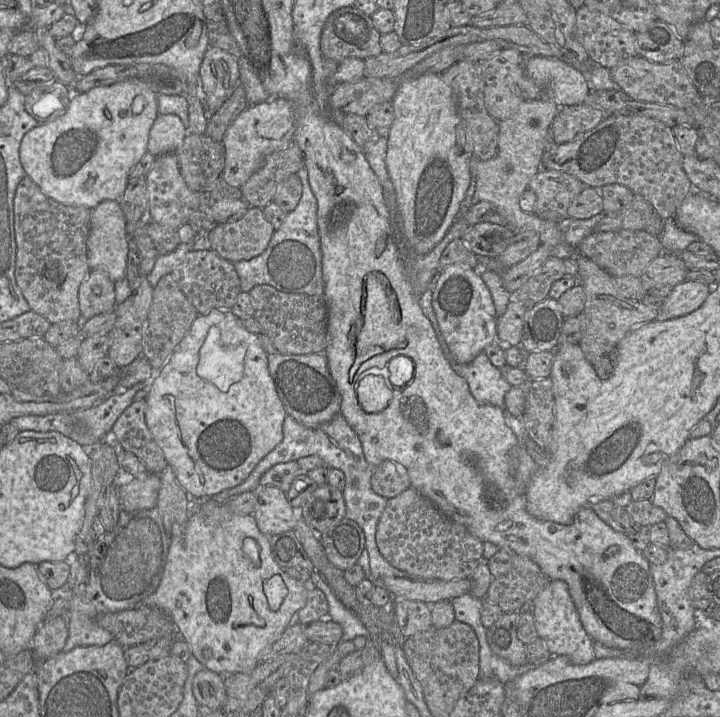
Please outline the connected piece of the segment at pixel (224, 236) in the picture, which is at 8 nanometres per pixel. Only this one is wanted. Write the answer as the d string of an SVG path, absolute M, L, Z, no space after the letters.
M249 207L243 216L233 222L210 226L206 235L210 250L235 263L263 253L274 231L262 208Z

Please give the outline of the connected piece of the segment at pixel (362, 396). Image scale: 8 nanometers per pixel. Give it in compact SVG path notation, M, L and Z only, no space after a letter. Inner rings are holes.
M366 375L356 383L357 400L367 413L380 412L394 397L394 389L389 379L380 375Z

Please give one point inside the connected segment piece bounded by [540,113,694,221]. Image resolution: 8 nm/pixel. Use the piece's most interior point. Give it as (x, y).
(639, 152)

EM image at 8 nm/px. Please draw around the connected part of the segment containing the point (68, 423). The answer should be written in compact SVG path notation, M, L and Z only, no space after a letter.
M138 383L128 389L117 389L104 401L87 410L77 410L73 413L58 413L46 416L20 416L12 419L9 423L12 423L17 428L18 433L23 431L58 432L82 447L87 447L99 441L109 439L114 423L122 412L133 402L134 395L143 388L144 384Z

